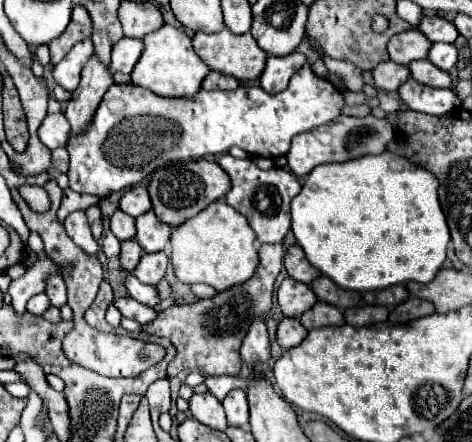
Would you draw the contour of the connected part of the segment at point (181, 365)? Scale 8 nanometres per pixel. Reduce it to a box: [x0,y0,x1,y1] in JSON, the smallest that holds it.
[143,243,283,377]

